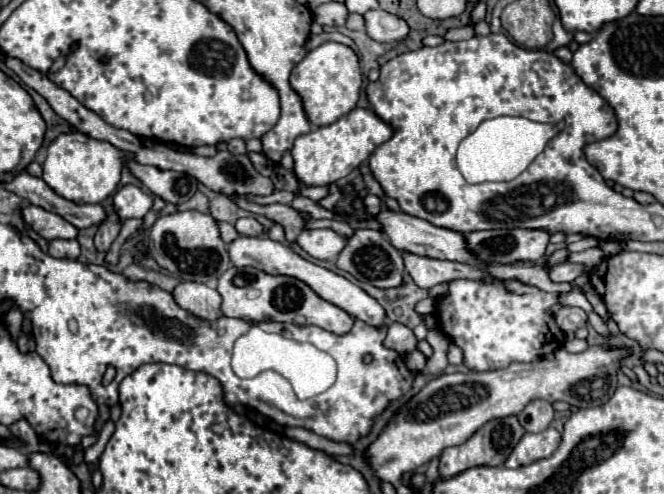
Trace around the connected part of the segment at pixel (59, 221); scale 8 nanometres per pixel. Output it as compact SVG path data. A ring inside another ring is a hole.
M25 206L23 208L23 218L27 224L31 224L31 228L43 236L45 240L75 240L79 234L79 228L75 228L73 224L69 224L63 216L43 210L41 206Z

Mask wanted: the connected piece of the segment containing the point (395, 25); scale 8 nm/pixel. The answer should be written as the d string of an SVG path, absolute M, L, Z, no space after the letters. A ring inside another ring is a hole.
M367 10L363 14L367 34L377 42L399 42L407 36L409 26L399 16L387 14L387 10Z

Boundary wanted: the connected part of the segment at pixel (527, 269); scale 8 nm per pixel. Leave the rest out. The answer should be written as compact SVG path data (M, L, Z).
M515 264L515 266L483 266L489 274L495 278L505 278L505 280L521 280L525 284L533 284L545 292L571 292L573 284L571 282L553 282L549 278L549 272L541 264Z

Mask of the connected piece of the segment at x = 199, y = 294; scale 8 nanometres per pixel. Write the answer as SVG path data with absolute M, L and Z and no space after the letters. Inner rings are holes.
M179 282L173 290L177 304L203 320L221 316L221 296L215 288L199 282Z

